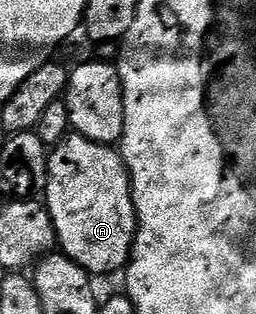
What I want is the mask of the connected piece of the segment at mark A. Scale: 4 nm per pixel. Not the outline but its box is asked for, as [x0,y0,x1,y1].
[43,133,137,276]

